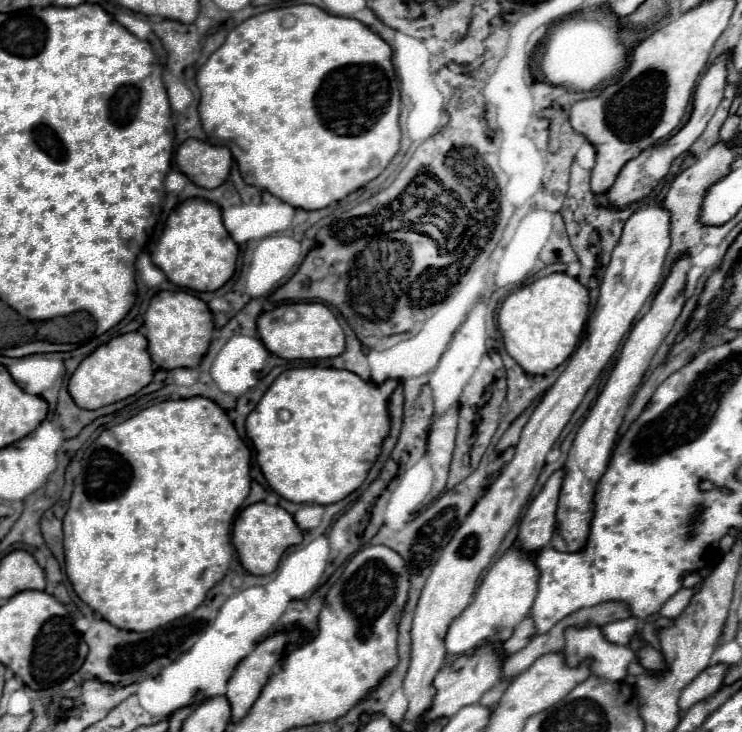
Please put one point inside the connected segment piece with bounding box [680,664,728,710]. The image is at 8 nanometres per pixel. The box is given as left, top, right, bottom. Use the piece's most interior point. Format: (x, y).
(707, 683)

